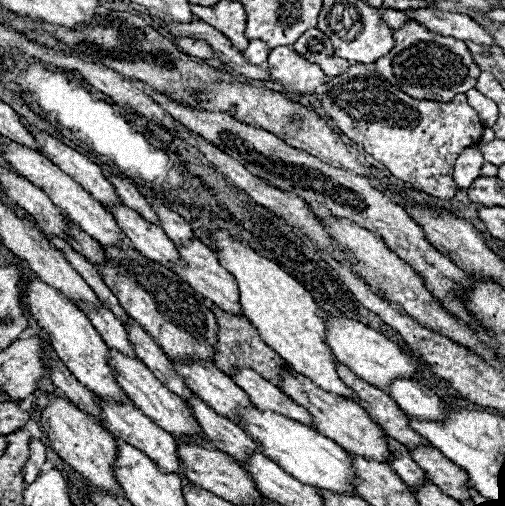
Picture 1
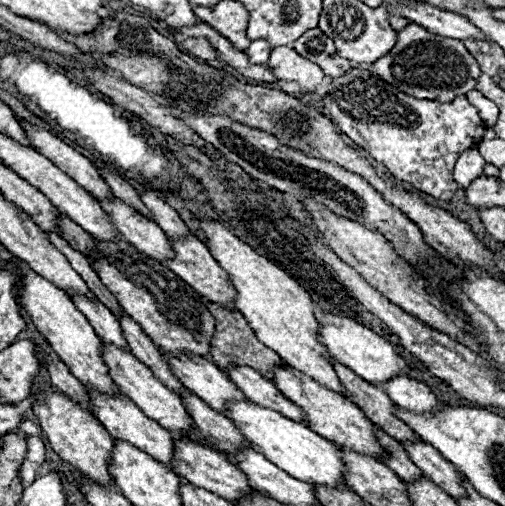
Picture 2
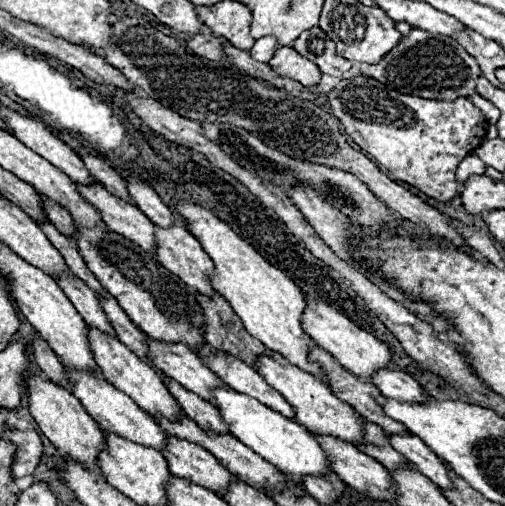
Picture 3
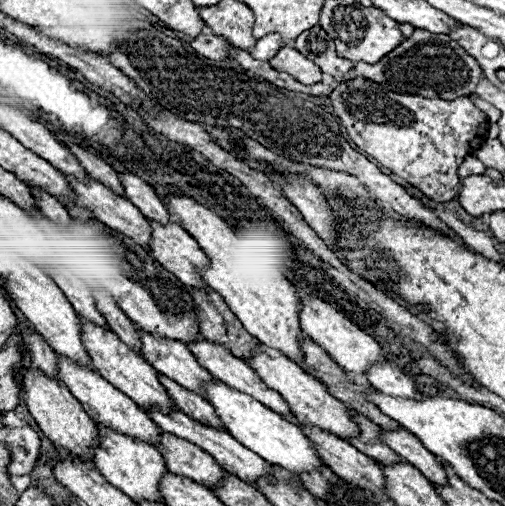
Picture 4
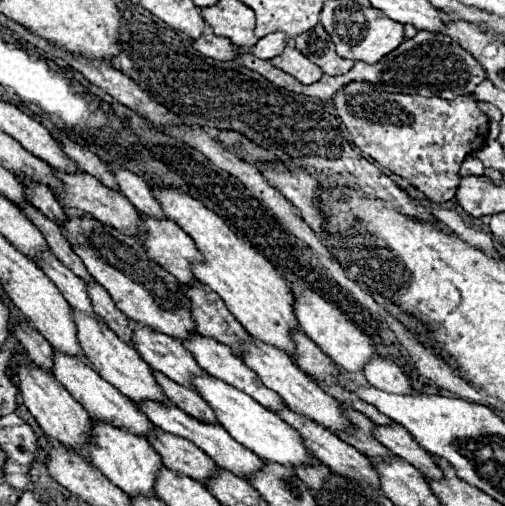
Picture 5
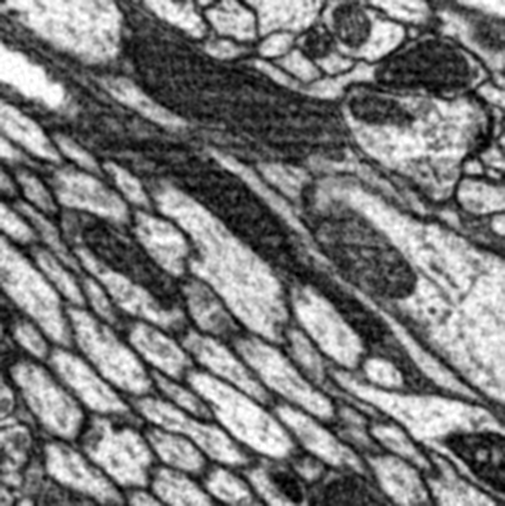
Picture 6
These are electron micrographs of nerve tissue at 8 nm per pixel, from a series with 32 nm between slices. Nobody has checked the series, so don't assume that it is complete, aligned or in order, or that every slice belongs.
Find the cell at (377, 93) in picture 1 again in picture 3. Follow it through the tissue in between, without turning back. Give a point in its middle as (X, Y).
(419, 140)

